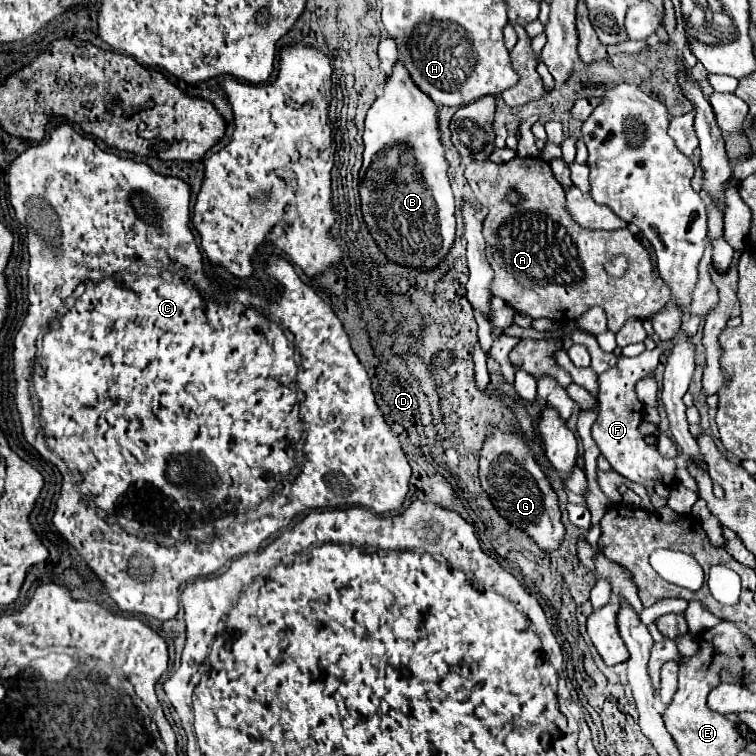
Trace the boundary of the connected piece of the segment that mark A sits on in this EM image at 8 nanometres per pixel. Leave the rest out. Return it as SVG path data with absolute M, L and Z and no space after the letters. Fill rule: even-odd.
M514 157L508 163L492 163L490 159L472 161L466 167L466 179L478 203L488 207L482 233L486 239L486 255L490 267L494 269L494 295L502 297L518 313L530 315L532 319L550 317L558 323L568 323L576 321L586 309L600 305L608 315L608 329L616 333L628 319L646 319L650 313L662 309L662 305L670 301L670 287L654 269L654 263L638 237L634 237L628 229L588 231L570 221L570 215L562 209L564 189L554 179L554 173L544 159ZM508 189L518 189L524 193L524 201L518 207L512 207L506 201ZM616 255L624 255L628 261L628 269L622 277L612 277L604 269L604 263Z

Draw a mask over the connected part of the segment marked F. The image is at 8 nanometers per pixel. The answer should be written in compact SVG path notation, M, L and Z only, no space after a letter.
M669 340L659 344L654 351L644 351L636 357L620 357L620 361L612 369L600 373L600 377L598 377L600 413L598 413L596 423L592 425L592 437L616 473L620 473L622 477L626 477L632 483L646 485L646 487L654 487L656 483L664 483L670 487L676 481L674 479L676 461L662 457L656 447L652 447L644 441L644 435L638 429L642 423L644 403L640 403L636 397L636 383L648 371L656 369L658 357L664 350L672 349L673 345L673 341Z

